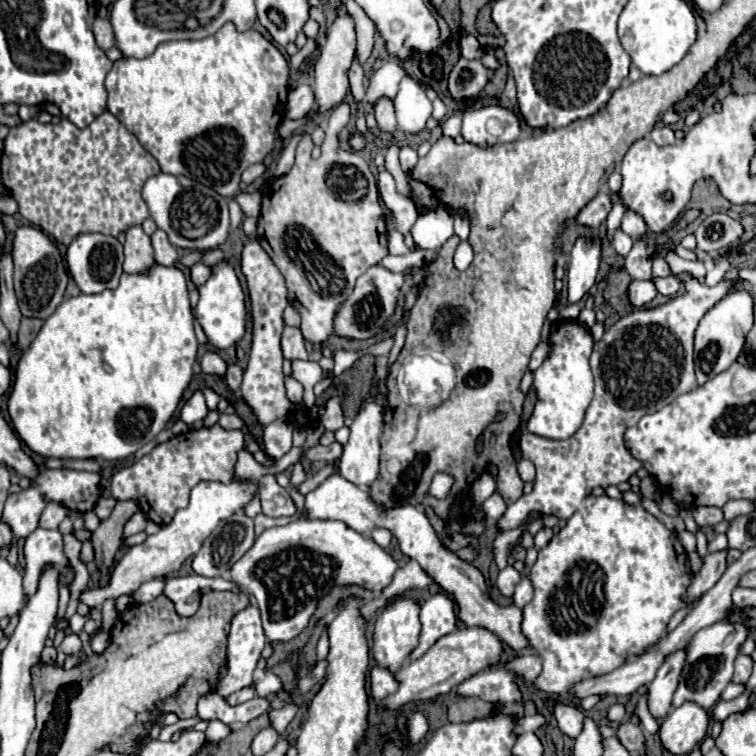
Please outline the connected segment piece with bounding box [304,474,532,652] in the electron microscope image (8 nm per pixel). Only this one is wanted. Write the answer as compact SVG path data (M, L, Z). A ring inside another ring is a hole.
M334 474L330 478L326 478L316 490L312 490L310 494L306 494L306 514L308 518L316 520L340 520L344 524L348 524L348 528L364 534L370 532L374 528L388 528L400 544L400 550L416 560L422 570L444 590L448 592L454 602L458 604L458 618L466 624L466 626L482 626L488 628L490 632L494 632L496 636L500 636L500 640L504 644L508 644L512 650L522 652L532 648L528 638L522 634L522 610L514 604L510 606L498 606L490 596L488 596L488 588L486 588L486 580L482 576L482 572L462 560L456 552L448 550L438 534L434 532L430 520L426 518L426 514L412 506L412 504L402 504L402 506L384 506L372 500L370 490L368 488L356 488L356 484L344 480L340 474Z

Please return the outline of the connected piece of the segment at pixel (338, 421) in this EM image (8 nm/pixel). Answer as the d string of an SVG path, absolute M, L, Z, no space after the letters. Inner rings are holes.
M333 395L325 404L325 412L321 417L325 430L335 432L344 426L344 414L338 395Z

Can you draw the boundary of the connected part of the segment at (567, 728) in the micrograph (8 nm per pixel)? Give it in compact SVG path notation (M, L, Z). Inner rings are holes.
M556 702L554 704L554 716L556 716L556 722L560 726L560 730L570 736L570 738L576 738L584 726L584 714L580 712L580 708L572 706L572 704L560 704Z

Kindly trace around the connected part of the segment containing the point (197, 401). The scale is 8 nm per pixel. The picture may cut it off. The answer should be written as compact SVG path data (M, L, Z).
M198 390L192 394L192 398L182 406L182 412L180 412L180 420L184 420L186 424L194 424L198 420L204 420L208 414L208 406L206 406L206 400L204 400L204 392Z

